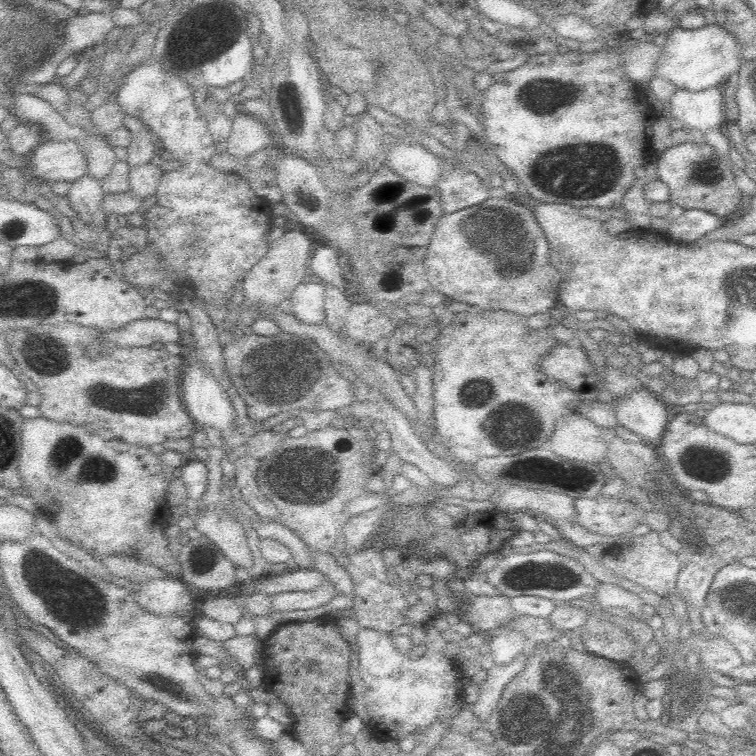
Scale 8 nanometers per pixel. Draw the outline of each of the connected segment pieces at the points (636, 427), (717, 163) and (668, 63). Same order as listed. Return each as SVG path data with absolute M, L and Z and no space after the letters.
M652 386L632 396L615 400L618 425L642 437L644 443L657 444L666 430L673 410L656 395Z
M685 138L680 144L667 148L655 162L658 177L668 185L669 202L682 208L702 208L716 216L730 218L744 197L736 186L729 156L720 156L708 143L696 143Z
M718 24L686 30L678 26L671 30L663 45L657 62L655 75L669 80L676 89L701 92L724 82L730 74L738 72L742 64L741 42L733 32Z

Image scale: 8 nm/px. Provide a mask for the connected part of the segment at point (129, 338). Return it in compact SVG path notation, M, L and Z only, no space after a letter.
M158 318L130 322L126 326L104 333L105 340L116 346L151 346L154 342L168 344L180 340L178 323L165 322Z

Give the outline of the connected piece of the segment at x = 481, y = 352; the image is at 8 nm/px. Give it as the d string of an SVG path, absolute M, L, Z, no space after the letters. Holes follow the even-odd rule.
M478 306L456 307L452 316L438 324L439 334L425 349L435 354L434 374L434 430L439 444L465 466L470 466L480 456L514 456L526 450L538 448L552 436L555 424L574 413L581 403L578 391L568 390L552 378L546 378L541 371L542 356L551 351L560 341L546 329L536 332L524 324L524 316L504 310L482 310ZM468 386L474 386L472 402L468 402Z

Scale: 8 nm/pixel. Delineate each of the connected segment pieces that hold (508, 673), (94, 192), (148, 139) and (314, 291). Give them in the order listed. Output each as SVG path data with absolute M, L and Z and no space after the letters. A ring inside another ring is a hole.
M520 654L505 665L487 664L488 676L486 676L484 682L480 682L482 692L478 696L478 702L472 706L472 712L478 718L486 720L494 712L494 706L500 700L502 690L512 680L512 677L516 676L526 666L527 660L528 654ZM490 666L494 666L494 668L490 668Z
M88 175L82 176L80 180L72 183L67 193L69 205L76 211L82 224L93 232L100 228L108 230L111 217L103 209L105 195L101 181Z
M124 116L123 126L132 136L131 144L126 148L128 165L134 167L151 162L160 151L158 136L152 134L150 128L140 118L134 116Z
M302 282L292 292L290 312L300 321L320 324L326 320L322 286L314 282Z

